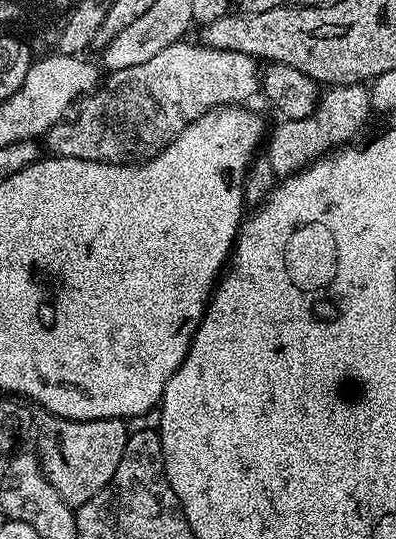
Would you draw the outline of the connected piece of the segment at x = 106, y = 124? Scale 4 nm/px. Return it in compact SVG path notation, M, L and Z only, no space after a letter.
M188 41L162 48L146 64L111 71L102 85L83 99L74 116L48 129L47 153L57 158L95 162L143 162L162 153L206 111L244 104L249 101L247 98L258 94L262 70L257 59L233 50L195 46Z

